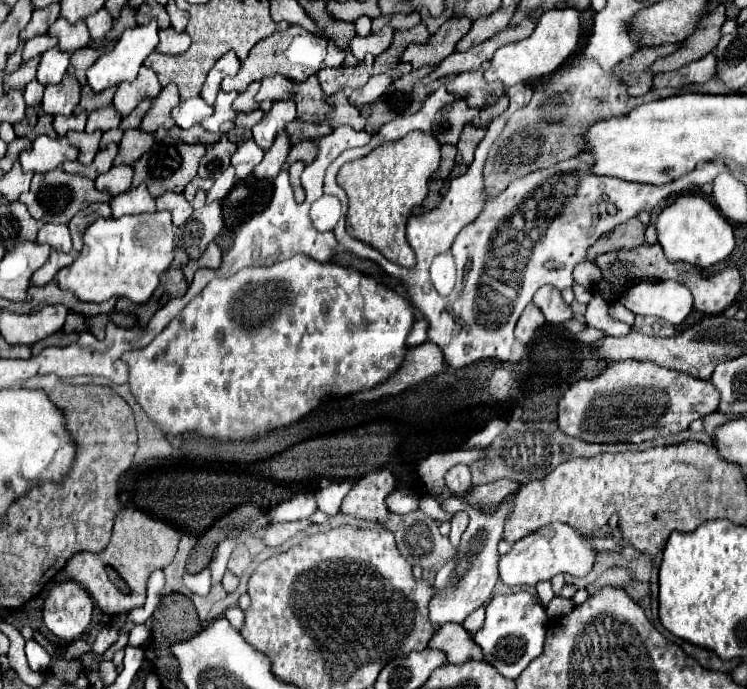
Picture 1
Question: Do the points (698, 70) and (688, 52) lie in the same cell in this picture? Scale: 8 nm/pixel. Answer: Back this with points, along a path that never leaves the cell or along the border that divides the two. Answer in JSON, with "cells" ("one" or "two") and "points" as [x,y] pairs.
{"cells":"two","points":[[656,74],[680,69],[713,52]]}

